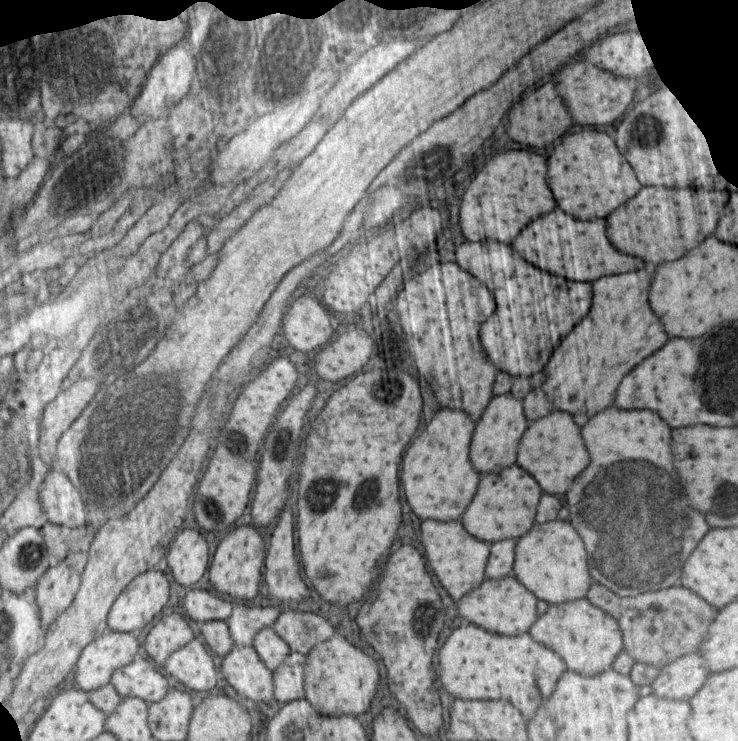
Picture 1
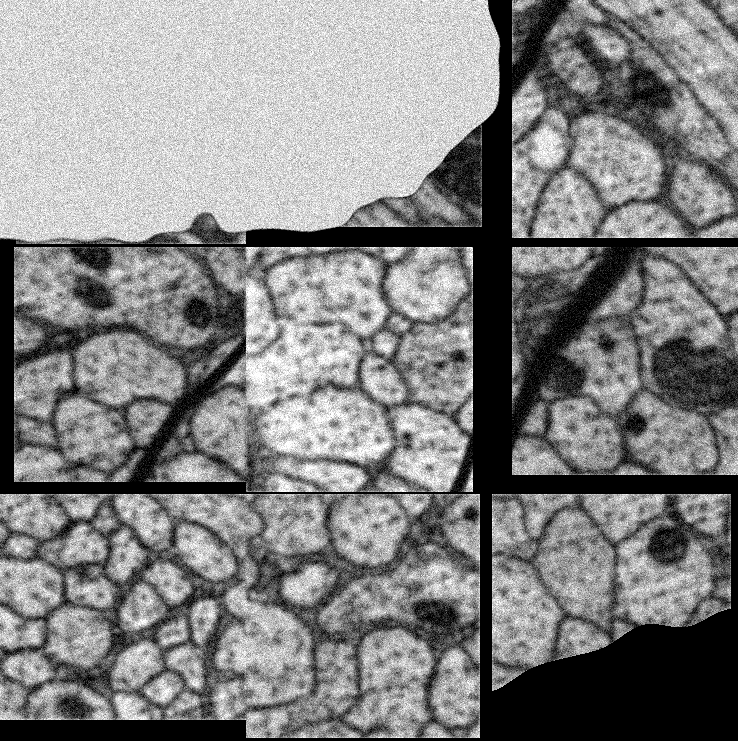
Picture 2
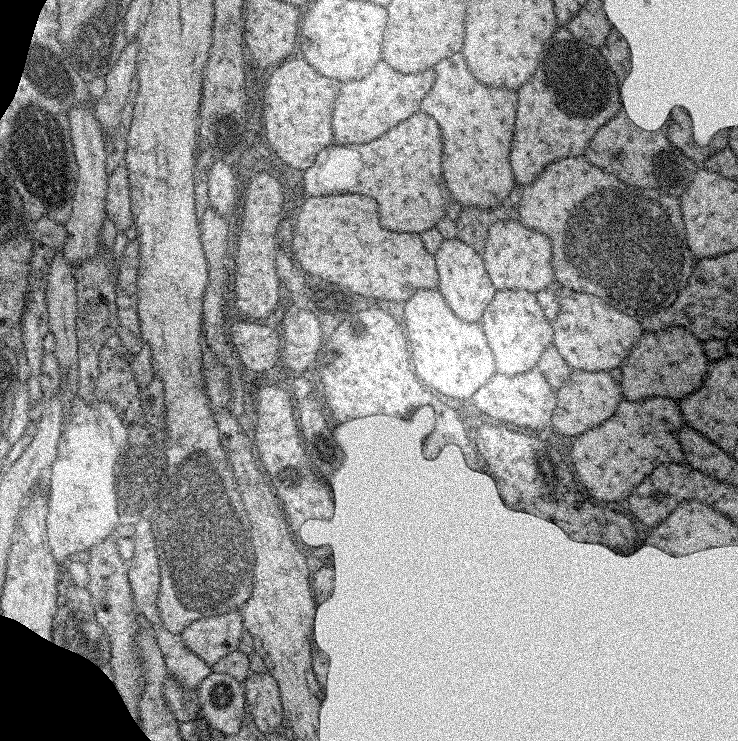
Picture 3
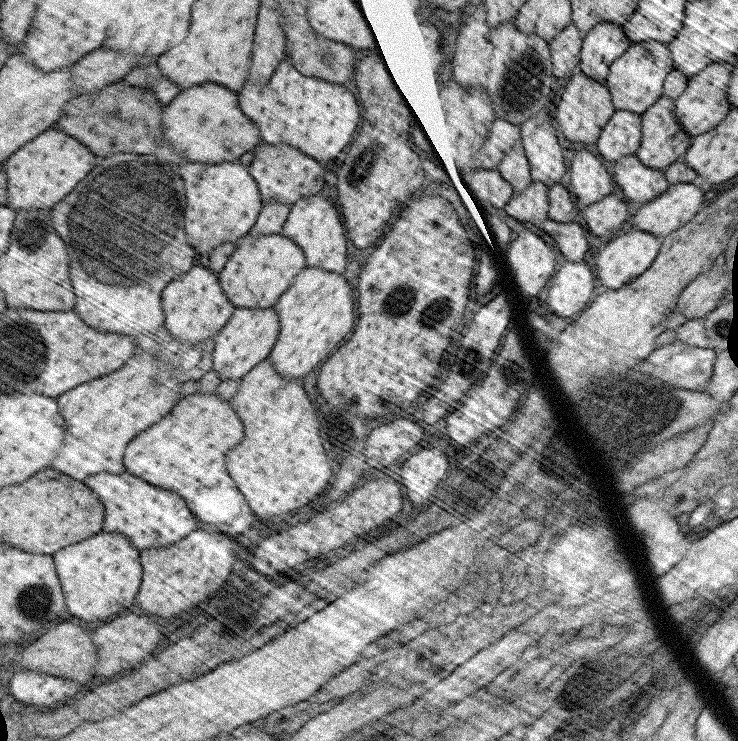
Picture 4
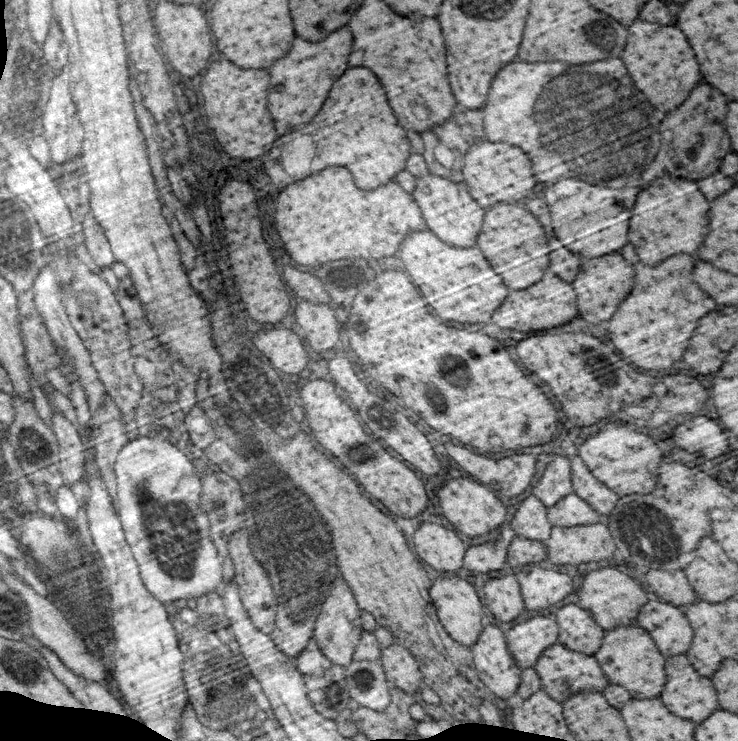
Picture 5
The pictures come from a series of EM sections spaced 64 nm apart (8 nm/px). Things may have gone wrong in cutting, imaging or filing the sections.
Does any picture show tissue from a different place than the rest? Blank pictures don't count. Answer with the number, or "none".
none

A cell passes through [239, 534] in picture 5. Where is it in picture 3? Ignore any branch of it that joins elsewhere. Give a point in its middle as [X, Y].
[142, 578]

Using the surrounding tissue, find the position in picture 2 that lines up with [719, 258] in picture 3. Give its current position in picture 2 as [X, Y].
[467, 395]

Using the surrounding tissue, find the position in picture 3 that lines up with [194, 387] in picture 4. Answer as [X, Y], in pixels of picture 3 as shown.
[452, 212]

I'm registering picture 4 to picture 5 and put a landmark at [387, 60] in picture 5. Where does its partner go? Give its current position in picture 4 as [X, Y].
[109, 435]

